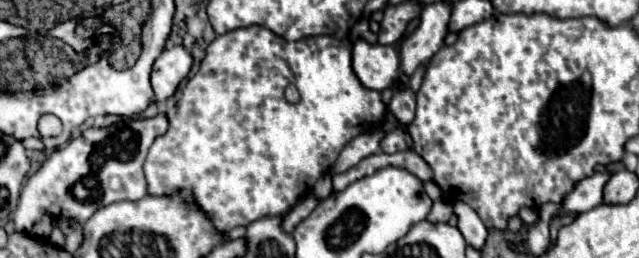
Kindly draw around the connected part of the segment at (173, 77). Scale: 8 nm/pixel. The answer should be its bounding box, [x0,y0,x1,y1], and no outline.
[152,44,194,102]

